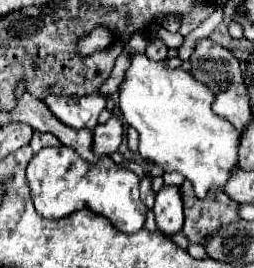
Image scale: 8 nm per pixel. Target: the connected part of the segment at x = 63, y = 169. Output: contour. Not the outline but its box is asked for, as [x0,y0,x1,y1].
[27,146,147,234]

